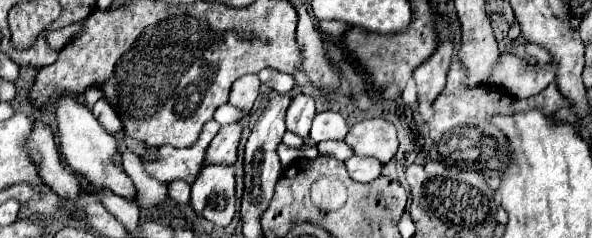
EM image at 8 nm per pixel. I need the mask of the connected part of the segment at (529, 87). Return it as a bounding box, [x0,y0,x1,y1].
[484,54,556,98]

